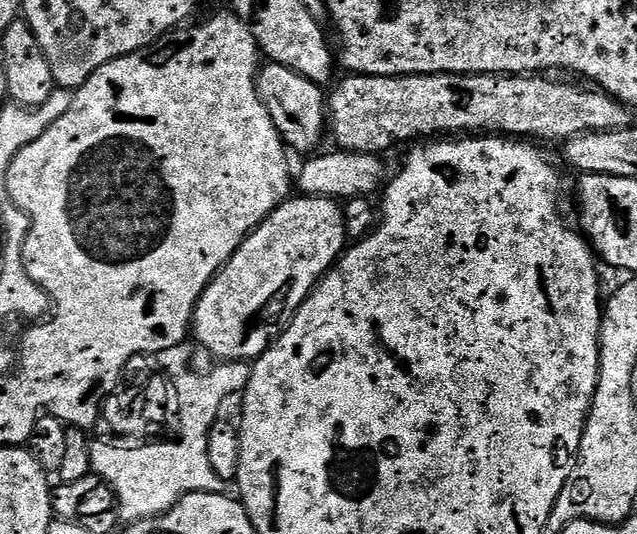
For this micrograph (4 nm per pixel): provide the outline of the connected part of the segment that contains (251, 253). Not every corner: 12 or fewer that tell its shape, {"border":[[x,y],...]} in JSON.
{"border":[[288,197],[195,306],[219,362],[260,358],[348,242],[336,199]]}

